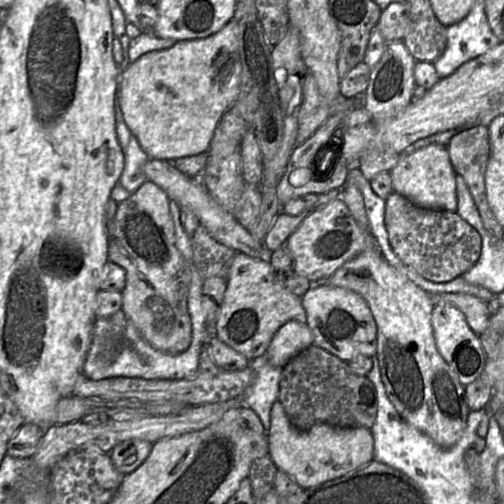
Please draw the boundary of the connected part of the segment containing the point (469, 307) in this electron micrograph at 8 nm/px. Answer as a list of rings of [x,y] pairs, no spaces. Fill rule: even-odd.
[[[463,293],[429,294],[434,306],[450,304],[458,308],[465,316],[472,331],[480,336],[488,327],[490,312],[487,303],[481,299]]]

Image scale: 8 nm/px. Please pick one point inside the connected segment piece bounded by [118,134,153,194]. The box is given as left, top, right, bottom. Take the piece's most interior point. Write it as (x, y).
(133, 176)

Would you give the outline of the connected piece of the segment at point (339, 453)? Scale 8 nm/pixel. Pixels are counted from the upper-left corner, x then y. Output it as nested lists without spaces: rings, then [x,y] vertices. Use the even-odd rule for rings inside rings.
[[[279,399],[272,405],[270,420],[269,454],[277,468],[291,476],[303,489],[342,477],[373,460],[374,440],[368,428],[319,423],[299,430],[291,424]]]

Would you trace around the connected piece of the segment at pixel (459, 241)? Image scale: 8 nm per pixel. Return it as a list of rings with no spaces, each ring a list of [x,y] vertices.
[[[396,191],[386,200],[385,225],[390,245],[400,260],[432,282],[449,282],[479,259],[481,238],[456,212],[423,209]]]

